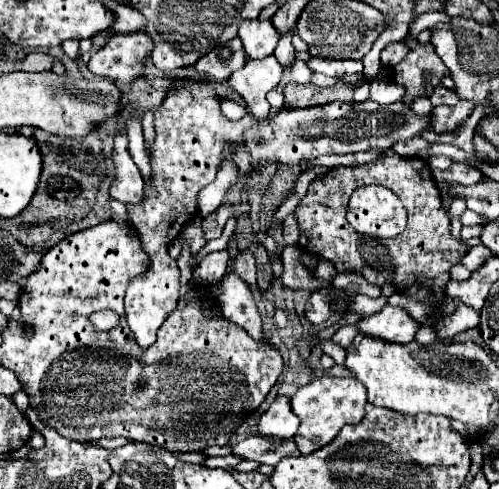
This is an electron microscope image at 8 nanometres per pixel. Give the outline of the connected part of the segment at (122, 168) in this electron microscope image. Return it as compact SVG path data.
M120 131L114 137L112 161L114 161L114 181L110 185L110 197L126 205L140 205L144 179L140 169L132 161L132 155L128 151L128 137L124 131Z

